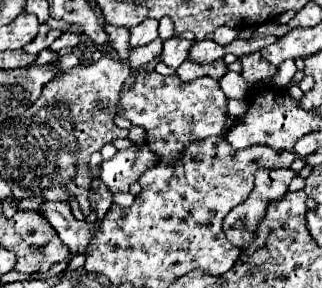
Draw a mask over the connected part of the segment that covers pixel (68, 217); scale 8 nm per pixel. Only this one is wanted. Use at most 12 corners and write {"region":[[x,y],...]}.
{"region":[[66,202],[40,214],[72,254],[88,254],[98,222],[76,220]]}

